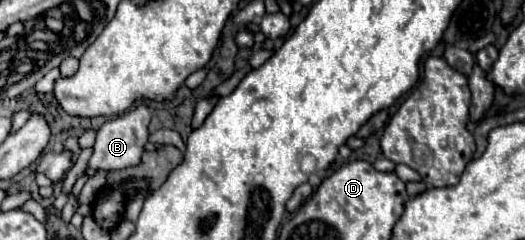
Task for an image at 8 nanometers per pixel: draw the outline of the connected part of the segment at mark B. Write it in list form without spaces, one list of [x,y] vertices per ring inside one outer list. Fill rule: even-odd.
[[[137,106],[131,112],[125,112],[121,116],[115,116],[113,120],[107,120],[99,130],[93,144],[93,154],[87,162],[87,176],[95,176],[97,172],[113,172],[113,170],[125,170],[129,166],[139,166],[141,156],[145,152],[145,144],[149,142],[149,120],[151,112],[147,106]]]

